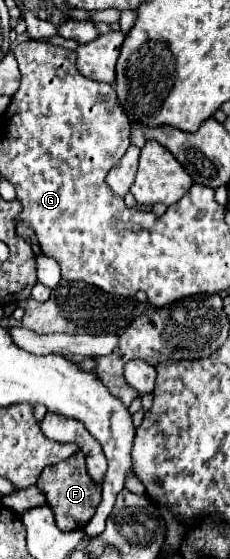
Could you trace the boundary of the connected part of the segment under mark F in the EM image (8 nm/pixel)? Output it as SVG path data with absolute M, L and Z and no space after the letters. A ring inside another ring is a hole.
M78 452L76 456L70 456L68 460L62 460L58 464L52 464L42 470L36 486L44 492L48 506L54 510L54 518L60 530L72 532L82 530L88 520L92 518L92 512L96 512L96 504L100 502L100 486L88 476L84 454Z

